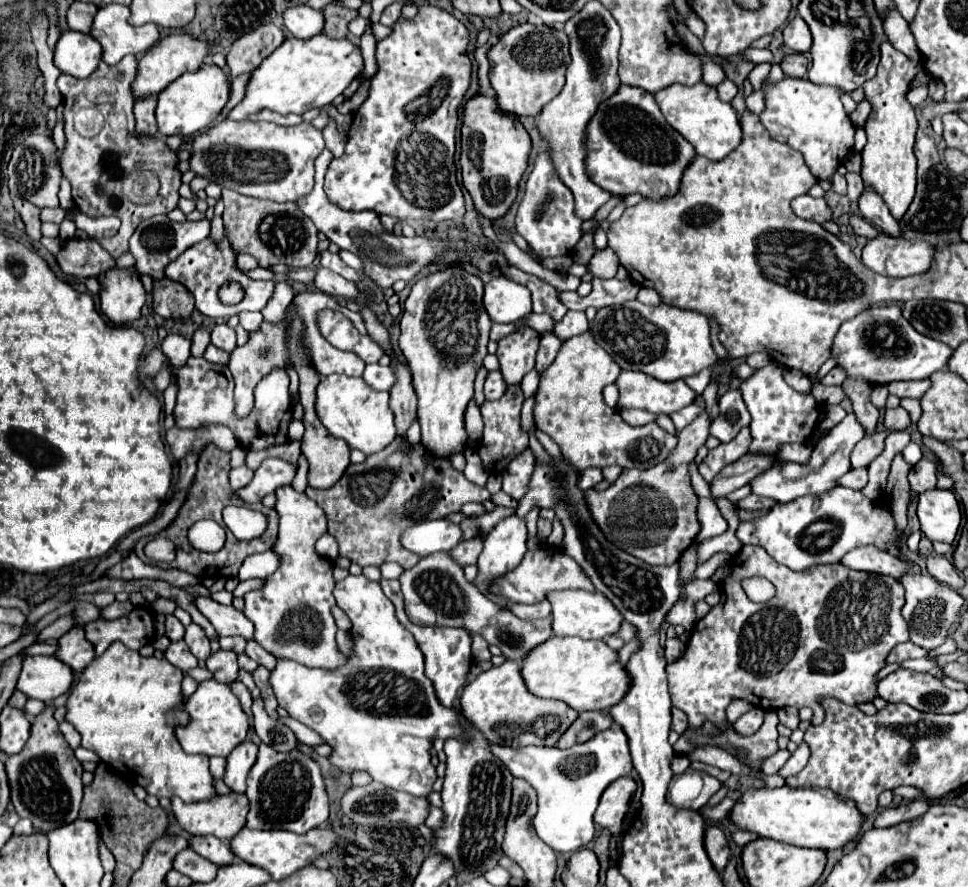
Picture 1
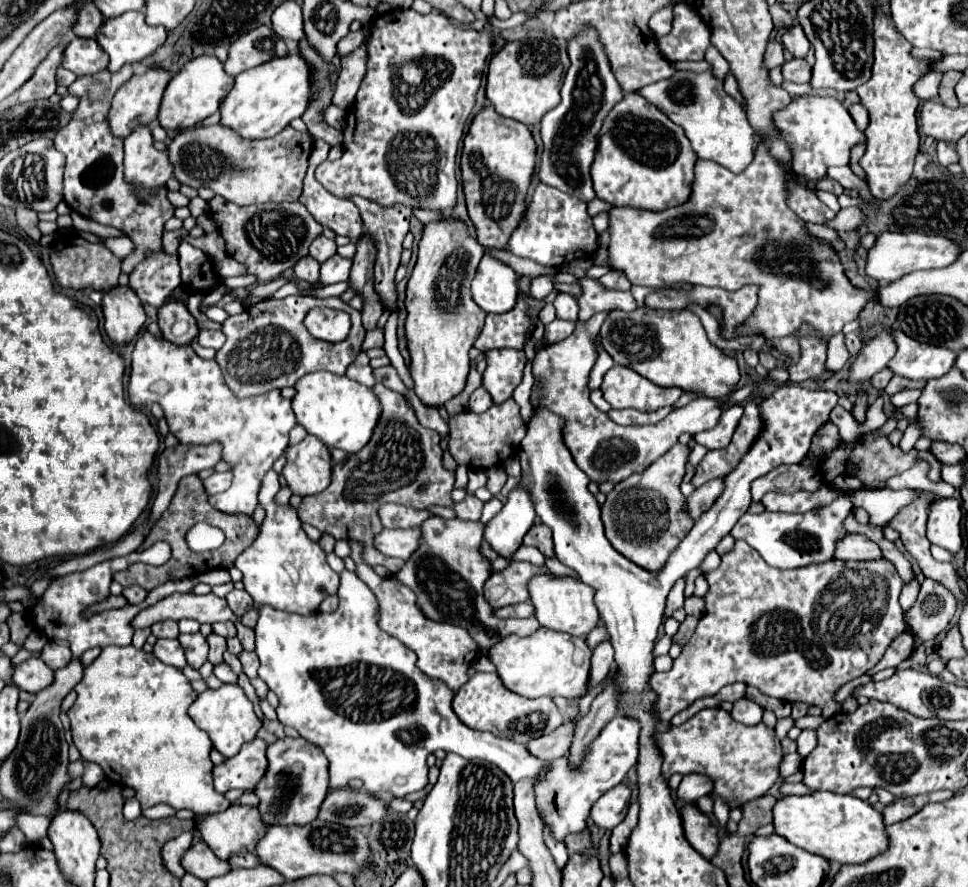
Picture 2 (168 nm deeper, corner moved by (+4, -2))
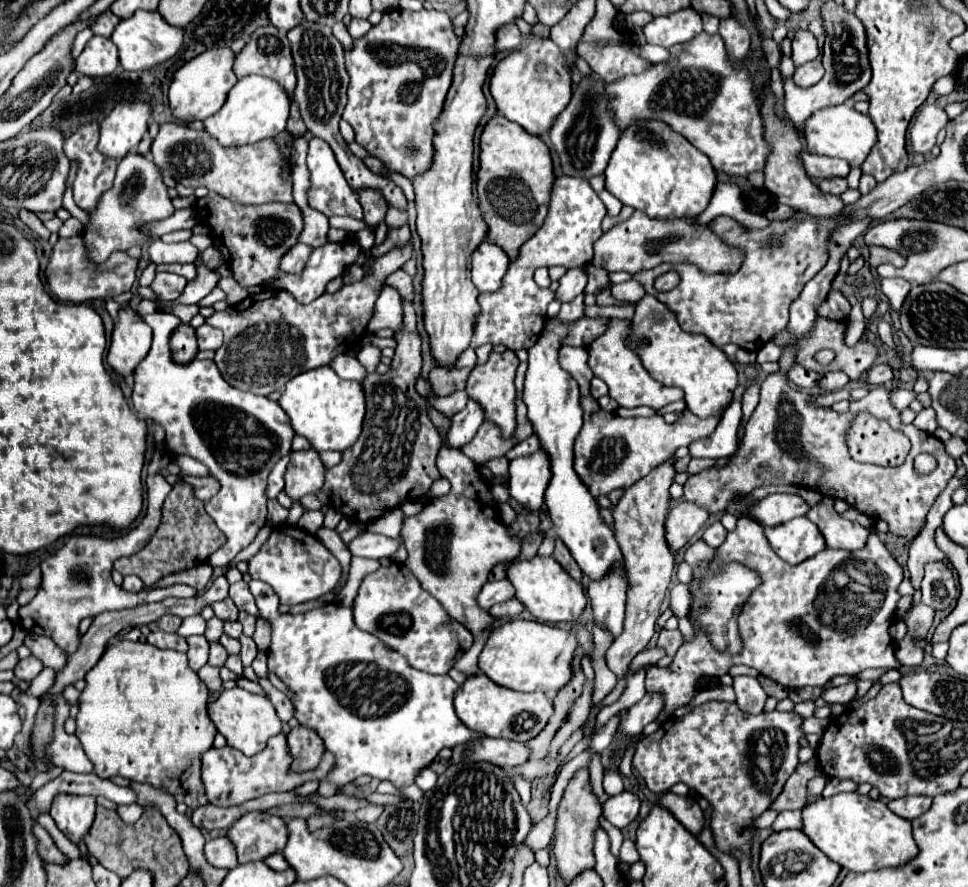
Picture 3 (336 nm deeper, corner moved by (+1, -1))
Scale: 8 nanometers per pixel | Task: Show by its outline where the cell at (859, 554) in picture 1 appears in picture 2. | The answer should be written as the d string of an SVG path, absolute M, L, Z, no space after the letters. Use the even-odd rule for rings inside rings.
M855 533L847 535L835 551L835 559L841 561L875 561L881 557L883 553L877 547L877 543L873 543L865 535L855 535Z

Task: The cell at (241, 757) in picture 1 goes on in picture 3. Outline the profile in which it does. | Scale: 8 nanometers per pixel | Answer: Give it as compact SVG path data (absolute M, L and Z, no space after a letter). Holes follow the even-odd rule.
M278 734L268 740L268 746L258 752L256 756L244 756L240 750L232 746L224 748L210 748L202 754L202 782L206 788L206 798L214 806L236 806L248 800L260 798L268 792L290 792L302 786L308 780L322 780L334 768L334 756L326 750L320 764L308 772L294 772L290 770L292 754L288 750L288 742L284 734Z

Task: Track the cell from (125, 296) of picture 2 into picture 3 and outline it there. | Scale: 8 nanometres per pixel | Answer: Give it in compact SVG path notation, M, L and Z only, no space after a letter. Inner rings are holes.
M120 310L120 316L114 324L112 344L108 350L108 364L112 370L124 378L132 376L136 366L144 360L150 350L152 330L140 322L140 316L134 310Z

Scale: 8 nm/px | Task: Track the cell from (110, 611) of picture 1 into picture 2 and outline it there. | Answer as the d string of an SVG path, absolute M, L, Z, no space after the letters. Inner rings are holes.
M127 587L127 589L123 589L123 591L127 591L125 599L127 599L129 605L137 605L137 603L141 603L141 601L147 597L147 591L141 589L141 587Z

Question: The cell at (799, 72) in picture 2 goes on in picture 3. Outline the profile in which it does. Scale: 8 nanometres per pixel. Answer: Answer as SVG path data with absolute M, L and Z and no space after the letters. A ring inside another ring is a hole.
M812 60L808 64L802 64L800 68L796 68L794 72L794 82L800 86L800 88L810 88L814 86L820 78L824 76L824 66L820 60Z

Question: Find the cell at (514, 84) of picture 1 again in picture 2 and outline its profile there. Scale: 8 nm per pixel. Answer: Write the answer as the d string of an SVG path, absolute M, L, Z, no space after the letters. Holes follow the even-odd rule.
M555 37L509 41L491 57L487 71L487 99L501 117L515 119L525 125L535 125L541 115L559 103L559 89L569 67L567 51Z

